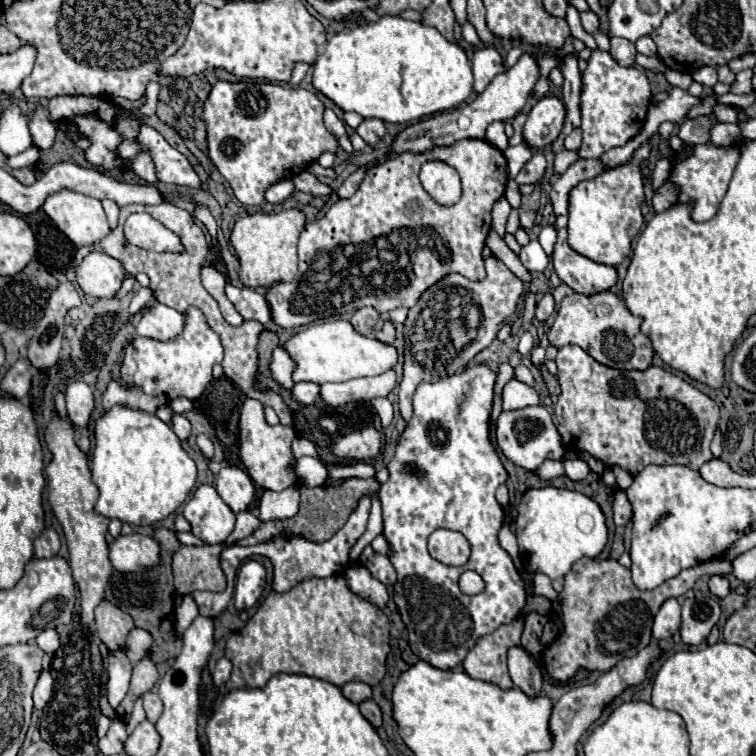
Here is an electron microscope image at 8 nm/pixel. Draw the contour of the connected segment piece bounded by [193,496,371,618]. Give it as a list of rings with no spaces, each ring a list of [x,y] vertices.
[[[363,496],[359,500],[357,510],[349,516],[347,524],[331,538],[325,542],[311,542],[311,540],[301,540],[301,536],[273,536],[273,540],[265,542],[265,544],[255,544],[255,546],[229,546],[227,550],[223,550],[221,554],[221,566],[223,572],[227,576],[227,590],[225,592],[193,592],[195,602],[199,606],[199,610],[205,610],[207,604],[207,612],[199,612],[201,616],[207,618],[217,618],[227,610],[227,604],[233,598],[233,588],[235,588],[235,572],[237,568],[245,562],[245,558],[253,556],[253,554],[263,554],[273,562],[273,581],[272,589],[275,592],[287,592],[289,588],[293,588],[295,584],[309,580],[309,578],[323,578],[323,576],[341,576],[347,568],[349,562],[349,550],[353,548],[353,544],[363,536],[365,528],[367,528],[367,518],[369,518],[369,510],[371,510],[371,498]]]

